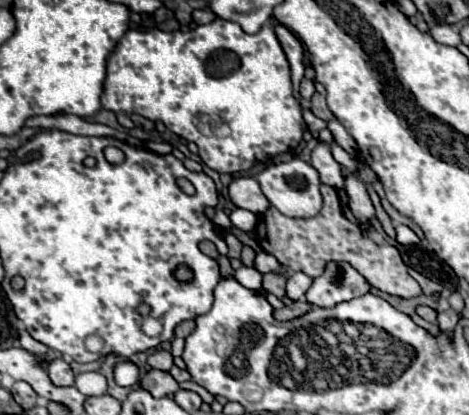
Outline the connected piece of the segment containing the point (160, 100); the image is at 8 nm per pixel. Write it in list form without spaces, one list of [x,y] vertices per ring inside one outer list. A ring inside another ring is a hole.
[[[221,18],[189,32],[127,30],[107,60],[101,106],[113,112],[135,112],[149,120],[161,120],[177,136],[195,142],[199,146],[199,156],[209,168],[229,174],[249,170],[253,162],[291,152],[301,142],[305,132],[301,106],[293,96],[287,58],[273,28],[263,26],[257,34],[247,34],[237,22]],[[199,114],[215,120],[215,124],[225,124],[225,132],[229,134],[203,134],[197,126]]]

